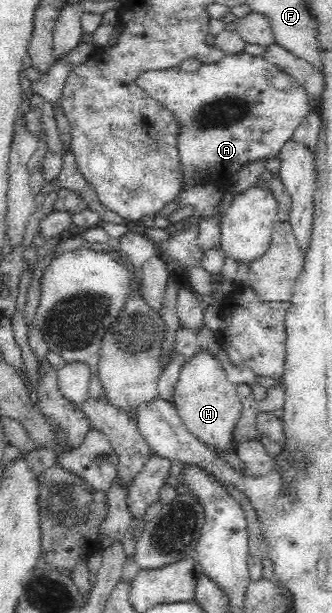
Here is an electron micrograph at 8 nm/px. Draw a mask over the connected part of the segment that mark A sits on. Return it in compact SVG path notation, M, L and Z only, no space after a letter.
M244 51L227 54L215 63L202 63L195 71L186 71L179 66L149 70L143 72L136 82L149 98L159 102L174 117L178 127L176 148L183 190L199 186L199 183L214 184L224 190L230 178L246 163L277 157L312 108L306 89L294 77L271 65L262 56Z

